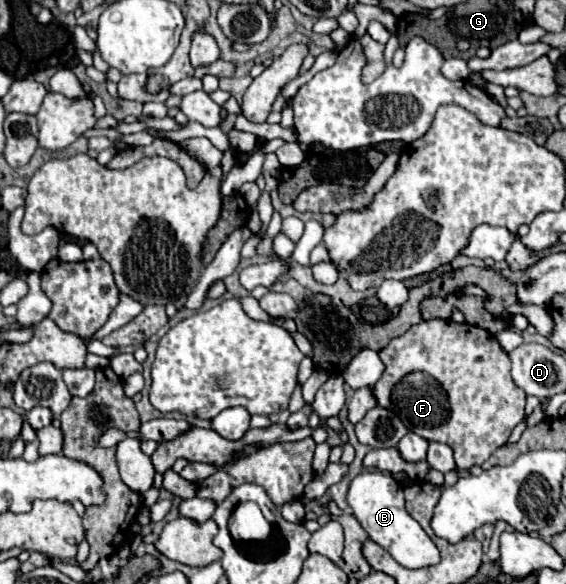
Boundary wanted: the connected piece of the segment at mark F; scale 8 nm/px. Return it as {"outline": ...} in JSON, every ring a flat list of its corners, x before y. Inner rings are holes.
{"outline":[[423,320,381,348,379,358,385,364,385,372,377,384,371,386,371,390,375,390,377,406,395,412,409,432,453,448,455,464,461,470,481,466,507,442,511,430,525,418,525,394,511,382,509,354,491,332,479,326,457,324,453,320]]}

